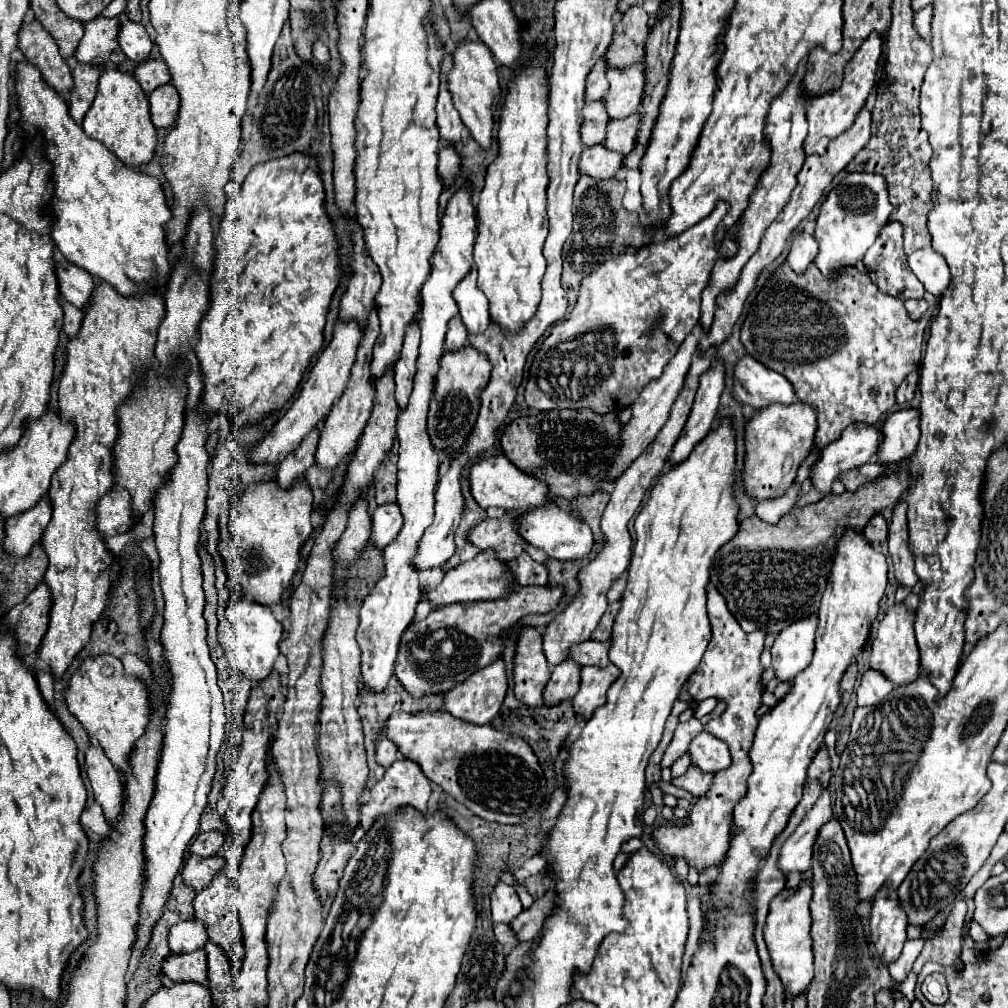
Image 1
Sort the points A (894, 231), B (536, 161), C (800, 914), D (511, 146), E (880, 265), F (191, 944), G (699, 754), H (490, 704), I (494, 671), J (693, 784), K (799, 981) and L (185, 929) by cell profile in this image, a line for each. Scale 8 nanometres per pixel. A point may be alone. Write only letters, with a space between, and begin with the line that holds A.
A E
B D
C K
F L
G
H I
J

